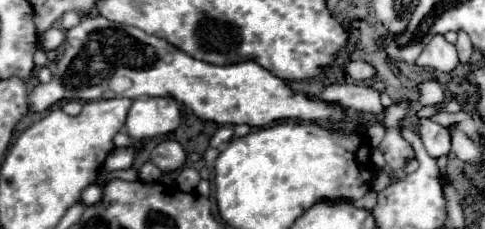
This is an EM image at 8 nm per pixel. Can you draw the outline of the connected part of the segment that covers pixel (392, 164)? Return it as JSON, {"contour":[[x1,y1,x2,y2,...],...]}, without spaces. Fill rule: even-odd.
{"contour":[[399,102,387,110,387,118,385,118,387,136,377,146,377,150,383,152,387,168,391,172,401,172,407,166,407,162,415,158,413,148,409,146,409,142,405,142,405,138,399,132,399,120,401,120,399,112,403,114,405,112,403,108,409,108,409,102]]}

